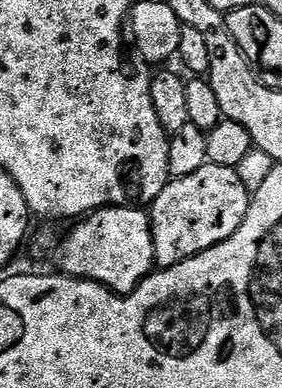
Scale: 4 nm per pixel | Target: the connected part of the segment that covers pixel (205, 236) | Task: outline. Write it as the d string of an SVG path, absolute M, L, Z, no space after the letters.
M206 163L189 177L171 179L149 207L156 264L172 267L225 241L245 221L250 203L251 195L234 167Z

